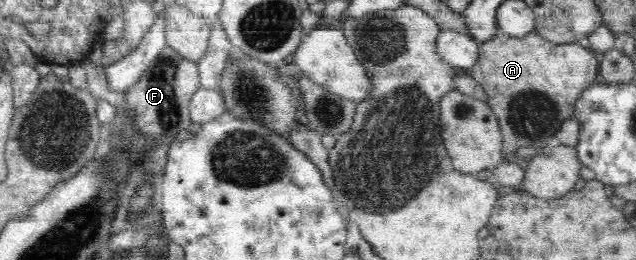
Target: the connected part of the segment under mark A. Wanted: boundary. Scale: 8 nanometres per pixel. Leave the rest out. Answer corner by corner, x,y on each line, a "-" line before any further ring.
535,31
521,37
498,32
493,39
480,44
477,63
470,67
470,71
470,76
483,86
488,97
487,104
491,105
499,119
503,151
513,153
527,148
541,149
548,138
555,137
563,122
575,113
575,103
578,103
583,91
599,80
599,57
578,42
554,44

